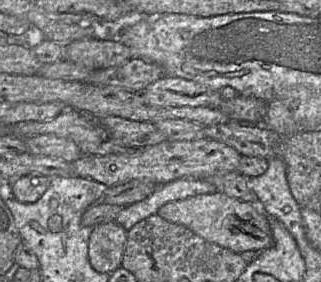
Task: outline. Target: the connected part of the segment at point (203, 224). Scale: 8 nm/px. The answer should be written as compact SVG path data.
M222 192L169 202L162 206L157 214L163 219L181 224L207 241L235 253L260 251L273 245L268 216L257 205L229 197Z

